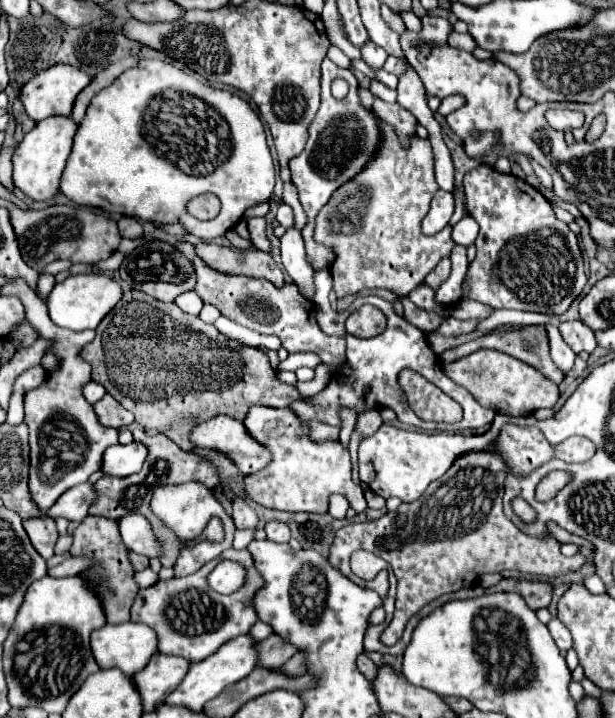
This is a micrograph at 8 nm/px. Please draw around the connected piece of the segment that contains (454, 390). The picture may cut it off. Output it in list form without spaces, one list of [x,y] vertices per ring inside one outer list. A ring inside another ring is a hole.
[[[327,270],[323,272],[315,272],[313,276],[315,280],[315,308],[317,308],[317,323],[321,330],[328,336],[341,336],[346,342],[346,359],[347,364],[351,366],[351,374],[333,374],[329,384],[311,400],[295,400],[289,408],[297,414],[297,418],[301,418],[303,424],[307,424],[309,428],[309,438],[313,440],[339,440],[339,432],[341,432],[341,410],[343,408],[351,408],[357,414],[363,414],[371,408],[391,408],[397,418],[407,424],[407,426],[417,426],[423,430],[443,430],[443,432],[459,432],[459,430],[469,430],[469,428],[483,428],[489,426],[493,422],[495,412],[489,408],[483,408],[463,386],[457,386],[453,380],[449,380],[443,370],[441,370],[441,362],[439,358],[429,350],[427,338],[419,328],[409,326],[409,322],[401,316],[397,316],[393,312],[393,306],[389,302],[385,302],[383,298],[377,296],[365,296],[365,298],[355,298],[355,302],[349,306],[349,310],[345,312],[335,312],[329,304],[329,294],[332,290],[332,278]],[[363,304],[373,304],[377,306],[385,316],[387,316],[387,328],[383,334],[373,336],[373,338],[359,338],[353,336],[345,330],[345,320],[347,316],[355,310],[361,308]],[[403,368],[413,368],[415,372],[423,374],[429,382],[433,382],[437,388],[445,390],[447,396],[451,396],[453,400],[457,400],[463,406],[463,420],[457,424],[433,424],[433,422],[419,422],[417,416],[413,414],[413,410],[407,406],[405,394],[401,392],[399,384],[397,384],[397,374]]]

